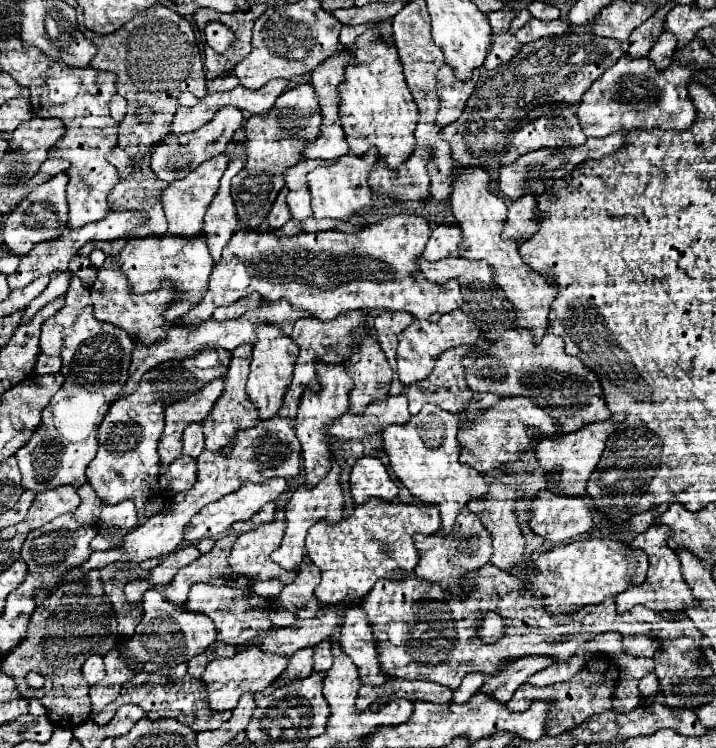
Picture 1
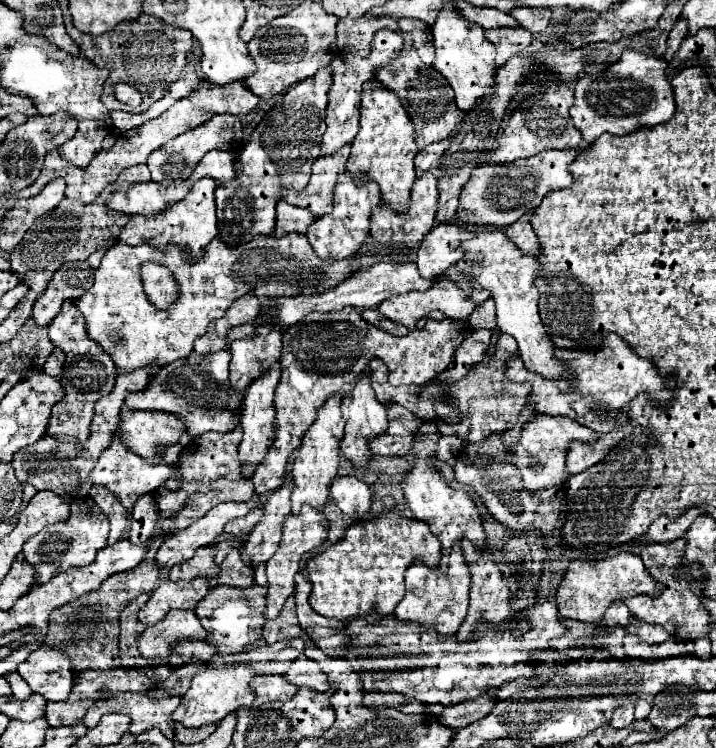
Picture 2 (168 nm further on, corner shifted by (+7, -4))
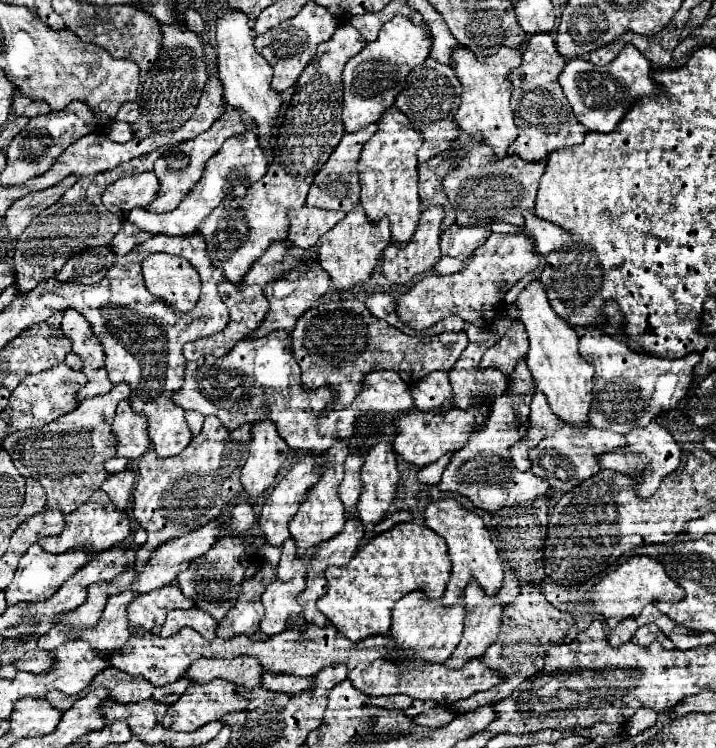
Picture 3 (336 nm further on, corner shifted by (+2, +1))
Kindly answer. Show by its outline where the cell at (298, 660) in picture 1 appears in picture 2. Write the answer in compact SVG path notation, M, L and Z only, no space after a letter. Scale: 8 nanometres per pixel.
M256 675L252 679L252 689L256 693L252 705L255 709L267 702L286 701L298 691L298 687L290 685L290 681L284 675Z

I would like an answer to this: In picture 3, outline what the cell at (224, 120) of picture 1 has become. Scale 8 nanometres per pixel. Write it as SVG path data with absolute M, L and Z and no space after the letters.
M227 108L227 110L215 120L215 124L213 124L207 132L195 136L193 140L187 140L187 142L181 142L181 144L171 146L169 152L165 152L165 154L155 162L155 170L153 170L153 172L155 172L157 178L161 180L161 190L159 190L159 196L147 206L147 210L151 210L151 212L171 212L171 210L175 210L175 206L179 206L179 202L183 200L183 196L199 182L207 160L219 152L219 148L223 146L223 142L225 142L227 138L237 136L237 134L243 134L243 132L245 132L245 126L243 126L243 122L241 122L239 110Z

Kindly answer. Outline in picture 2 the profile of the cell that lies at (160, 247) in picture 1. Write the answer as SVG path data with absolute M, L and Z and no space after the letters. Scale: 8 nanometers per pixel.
M200 179L182 201L178 201L176 205L160 213L160 217L152 219L152 217L134 215L122 229L120 241L132 247L148 243L148 245L154 245L156 249L166 249L166 245L178 245L182 249L188 249L192 259L198 261L198 257L202 257L202 253L206 251L206 245L218 235L214 189L216 189L216 183L212 179Z

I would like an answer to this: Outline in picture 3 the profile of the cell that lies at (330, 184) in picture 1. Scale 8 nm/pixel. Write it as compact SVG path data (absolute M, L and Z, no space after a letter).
M357 206L351 212L347 212L347 216L335 228L331 228L327 234L323 234L319 238L319 244L317 244L319 266L329 274L333 288L337 292L345 292L353 286L367 284L377 266L377 260L381 258L381 252L389 244L389 240L391 240L391 232L389 232L387 220L371 224L371 222L367 222L363 208Z

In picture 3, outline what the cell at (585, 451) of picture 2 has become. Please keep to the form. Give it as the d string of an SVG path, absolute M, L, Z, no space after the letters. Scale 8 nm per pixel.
M651 422L647 428L635 427L629 434L625 435L625 438L629 446L623 450L599 456L599 464L601 464L601 468L609 468L609 470L621 472L625 476L631 476L637 482L637 486L635 486L637 496L649 498L659 488L663 478L679 466L681 446L675 442L671 432L665 430L663 426L659 426L657 422Z

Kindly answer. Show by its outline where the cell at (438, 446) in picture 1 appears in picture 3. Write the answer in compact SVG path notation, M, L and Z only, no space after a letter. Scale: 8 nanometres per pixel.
M437 500L431 502L425 510L425 524L435 530L441 538L445 538L447 548L449 548L449 558L453 562L453 570L451 570L451 578L447 584L447 590L441 598L441 604L455 604L457 596L463 594L463 590L467 588L467 584L471 580L477 580L479 586L489 594L497 594L499 588L503 586L503 564L499 560L499 552L491 540L489 530L483 524L483 518L477 516L475 512L465 510L459 502L455 500Z

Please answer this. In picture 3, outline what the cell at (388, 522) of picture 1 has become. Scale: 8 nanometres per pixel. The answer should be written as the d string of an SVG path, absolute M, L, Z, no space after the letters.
M419 522L397 524L361 546L347 568L327 568L325 578L329 582L329 590L323 598L319 598L317 608L345 638L361 642L369 636L389 632L391 610L405 594L421 590L429 598L441 600L449 572L451 560L441 536L435 536L431 528Z

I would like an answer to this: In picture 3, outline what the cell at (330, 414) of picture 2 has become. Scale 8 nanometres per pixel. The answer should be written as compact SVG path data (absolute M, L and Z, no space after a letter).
M337 440L327 452L319 454L319 458L323 458L325 462L325 470L323 470L323 476L321 480L309 490L309 496L307 500L301 504L299 512L295 514L295 518L291 520L289 524L289 530L291 530L291 536L295 538L297 542L297 548L301 550L307 550L307 548L313 548L321 542L327 540L327 536L335 536L339 530L343 530L343 524L345 524L345 506L343 502L339 500L337 496L337 488L343 480L343 462L345 458L349 456L349 448L347 448L347 442L345 440Z

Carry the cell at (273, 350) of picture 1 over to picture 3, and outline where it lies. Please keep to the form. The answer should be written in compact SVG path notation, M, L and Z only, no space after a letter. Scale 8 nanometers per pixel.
M263 420L253 424L253 440L249 448L249 458L241 470L241 484L247 496L257 500L275 482L279 468L287 460L289 446L277 434L273 422Z

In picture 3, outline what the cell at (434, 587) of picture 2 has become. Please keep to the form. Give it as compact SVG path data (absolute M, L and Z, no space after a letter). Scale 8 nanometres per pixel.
M411 592L411 594L403 596L393 608L391 632L389 632L389 636L395 640L397 654L389 654L385 658L397 662L399 654L401 654L403 668L409 668L411 664L415 664L415 666L443 664L461 640L463 618L465 618L463 596L459 596L457 604L451 608L437 604L437 600L427 600L427 596L423 596L423 592Z

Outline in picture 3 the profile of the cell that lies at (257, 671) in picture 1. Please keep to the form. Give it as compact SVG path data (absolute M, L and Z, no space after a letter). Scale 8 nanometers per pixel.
M211 680L209 684L203 684L203 686L189 684L187 690L183 692L183 696L167 710L167 714L163 718L163 728L175 730L175 732L193 732L211 720L221 720L229 712L247 710L247 704L249 704L249 700L245 696L237 694L235 684L231 684L231 682Z

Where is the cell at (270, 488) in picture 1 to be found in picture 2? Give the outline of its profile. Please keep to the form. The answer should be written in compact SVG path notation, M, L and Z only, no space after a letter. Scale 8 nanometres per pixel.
M256 493L250 501L216 505L204 517L196 519L190 527L182 529L178 533L172 533L168 539L162 541L162 545L156 553L158 565L172 567L176 563L188 561L198 547L214 543L222 535L222 529L230 519L244 517L246 513L250 513L250 509L254 509L258 505L260 505L260 495L256 495Z

